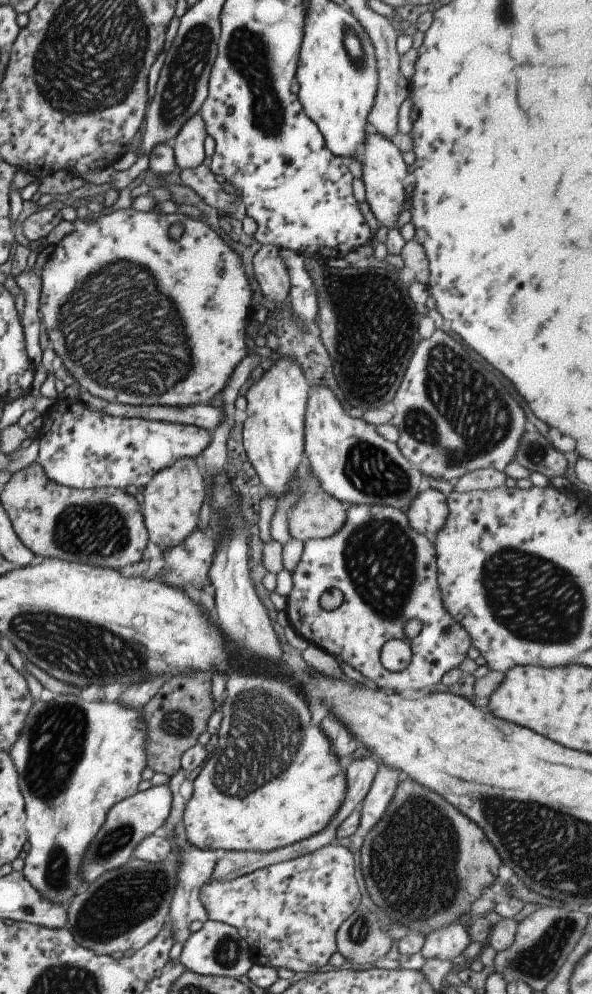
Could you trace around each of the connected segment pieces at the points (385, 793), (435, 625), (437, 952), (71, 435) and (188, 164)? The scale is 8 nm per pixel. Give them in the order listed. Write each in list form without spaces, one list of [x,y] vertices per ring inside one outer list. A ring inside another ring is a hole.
[[[379,762],[376,776],[359,809],[361,813],[359,826],[366,832],[372,830],[380,822],[380,818],[386,814],[394,798],[401,772],[402,770],[388,768],[386,764]]]
[[[348,504],[346,506],[346,522],[344,522],[344,526],[340,526],[340,530],[338,530],[336,534],[332,534],[332,536],[328,538],[312,539],[304,542],[302,558],[300,558],[300,562],[298,562],[298,566],[296,566],[296,570],[292,570],[291,573],[292,589],[286,597],[284,610],[287,613],[291,628],[306,640],[306,642],[310,645],[315,644],[318,648],[324,650],[324,652],[331,654],[336,659],[337,663],[347,662],[351,668],[360,672],[364,678],[374,680],[382,690],[399,693],[402,692],[402,690],[408,690],[408,688],[412,688],[412,690],[426,690],[427,688],[434,691],[435,684],[440,682],[445,672],[452,670],[452,668],[460,667],[461,664],[468,659],[468,648],[473,645],[472,639],[468,636],[468,631],[464,630],[464,627],[460,626],[460,623],[456,622],[456,619],[452,618],[452,616],[448,614],[447,610],[444,610],[444,606],[442,606],[442,592],[440,592],[440,586],[438,586],[437,573],[438,563],[436,560],[435,546],[429,540],[429,537],[424,536],[424,534],[420,534],[420,532],[416,532],[416,530],[410,526],[405,511],[402,511],[400,508],[390,506],[378,506],[378,504],[370,504],[370,506],[368,506],[368,504]],[[328,590],[340,590],[340,592],[342,592],[342,604],[340,604],[340,606],[335,610],[324,610],[324,608],[322,608],[322,604],[320,604],[320,596],[324,594],[324,591],[328,592]],[[410,620],[418,620],[418,622],[422,624],[422,629],[418,636],[414,636],[414,638],[410,639],[408,642],[412,649],[410,664],[408,664],[404,670],[392,673],[387,668],[384,668],[384,665],[380,660],[382,647],[386,642],[394,640],[394,638],[396,638],[396,640],[406,639],[407,637],[406,634],[404,634],[404,626],[406,626],[406,622],[410,622]]]
[[[459,921],[436,928],[427,935],[420,954],[434,960],[451,960],[463,954],[470,944],[467,928]]]
[[[58,398],[49,410],[42,415],[44,422],[39,433],[38,464],[44,468],[46,476],[54,482],[74,489],[88,488],[120,488],[136,491],[148,486],[154,474],[176,464],[180,458],[194,458],[199,461],[204,449],[212,442],[213,432],[198,428],[196,425],[172,424],[172,422],[152,419],[124,418],[102,414],[101,411],[90,410],[77,399]]]
[[[196,113],[184,122],[174,137],[175,164],[179,170],[200,166],[206,158],[204,140],[207,132],[204,119]]]

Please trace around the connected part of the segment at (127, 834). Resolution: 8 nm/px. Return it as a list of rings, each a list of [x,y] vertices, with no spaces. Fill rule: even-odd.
[[[168,784],[154,786],[145,791],[138,791],[131,797],[117,802],[108,810],[106,822],[100,828],[100,832],[92,838],[84,858],[82,858],[82,880],[84,886],[100,878],[105,872],[120,868],[127,864],[134,854],[136,847],[148,836],[160,833],[166,818],[170,814],[174,796],[170,792]]]

